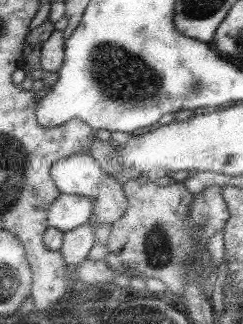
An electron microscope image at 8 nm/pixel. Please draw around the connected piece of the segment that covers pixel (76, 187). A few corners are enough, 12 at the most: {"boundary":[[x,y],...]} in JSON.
{"boundary":[[89,154],[54,162],[61,198],[92,199],[87,222],[112,225],[124,213],[121,185]]}

